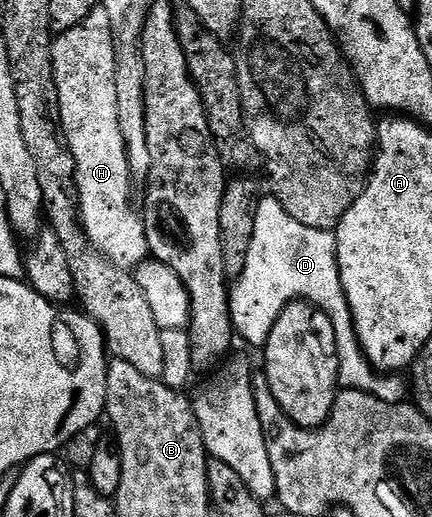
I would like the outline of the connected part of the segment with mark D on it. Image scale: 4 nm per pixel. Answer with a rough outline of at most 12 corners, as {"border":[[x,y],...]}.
{"border":[[259,201],[229,291],[236,336],[266,347],[289,303],[329,317],[340,388],[386,403],[409,383],[363,356],[334,234]]}

